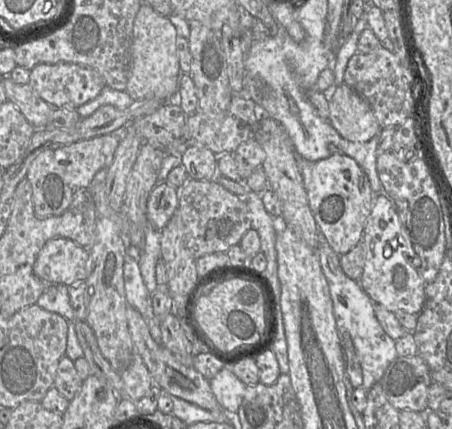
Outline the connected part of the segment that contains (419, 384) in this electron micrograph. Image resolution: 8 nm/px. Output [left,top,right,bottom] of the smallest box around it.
[380,355,432,412]

